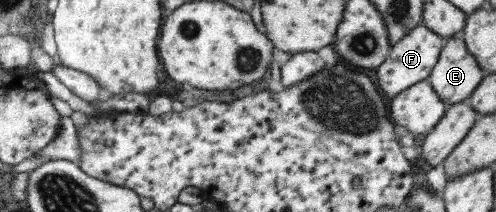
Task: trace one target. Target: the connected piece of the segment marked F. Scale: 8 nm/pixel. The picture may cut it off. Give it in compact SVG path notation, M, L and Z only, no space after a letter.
M422 23L417 24L411 31L404 34L395 42L389 53L376 69L377 85L384 97L393 97L404 89L415 85L417 82L427 80L438 59L441 49L445 46L445 39L441 38Z

